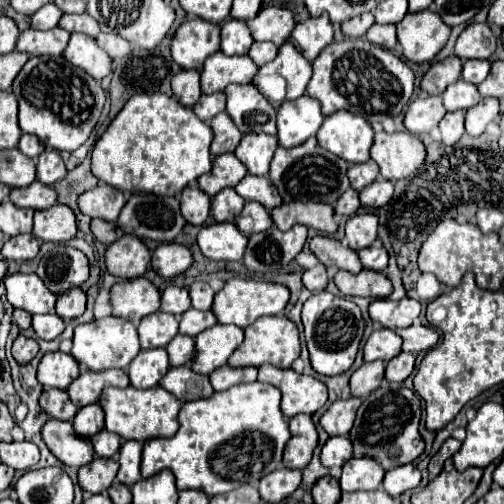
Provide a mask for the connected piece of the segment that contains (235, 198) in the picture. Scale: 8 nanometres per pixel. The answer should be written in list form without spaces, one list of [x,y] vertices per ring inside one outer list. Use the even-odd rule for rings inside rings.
[[[224,188],[216,198],[212,198],[212,216],[216,222],[232,222],[240,210],[244,208],[244,202],[234,188]]]

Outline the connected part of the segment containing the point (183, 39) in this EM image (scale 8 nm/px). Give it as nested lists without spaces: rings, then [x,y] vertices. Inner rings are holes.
[[[202,18],[186,20],[172,38],[172,58],[186,70],[202,70],[204,60],[220,48],[220,26]]]

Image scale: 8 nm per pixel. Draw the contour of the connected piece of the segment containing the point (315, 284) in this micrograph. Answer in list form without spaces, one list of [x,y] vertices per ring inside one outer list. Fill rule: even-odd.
[[[318,264],[310,270],[304,272],[302,276],[302,282],[304,286],[310,290],[310,292],[318,292],[318,290],[324,290],[326,284],[328,284],[328,274],[326,274],[326,266],[324,264]]]

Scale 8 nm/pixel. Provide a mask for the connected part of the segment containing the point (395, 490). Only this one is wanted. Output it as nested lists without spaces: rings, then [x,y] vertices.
[[[402,464],[400,468],[392,468],[384,476],[384,490],[390,496],[400,496],[406,490],[414,490],[420,484],[420,470],[414,464]]]

